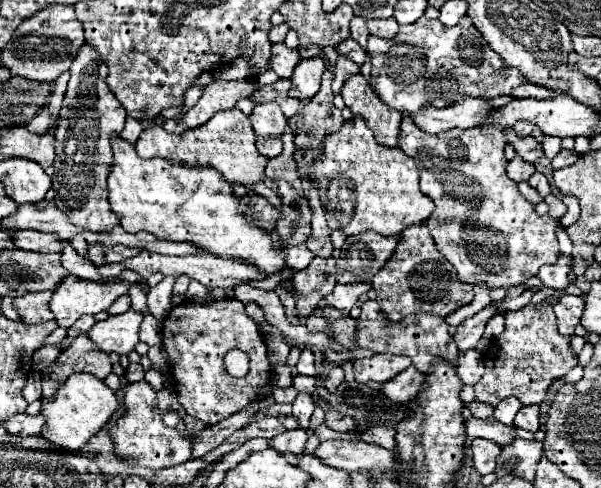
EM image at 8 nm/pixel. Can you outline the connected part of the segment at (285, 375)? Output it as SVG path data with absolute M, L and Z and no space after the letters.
M288 364L278 365L273 369L271 385L278 388L290 388L292 386L292 374Z

